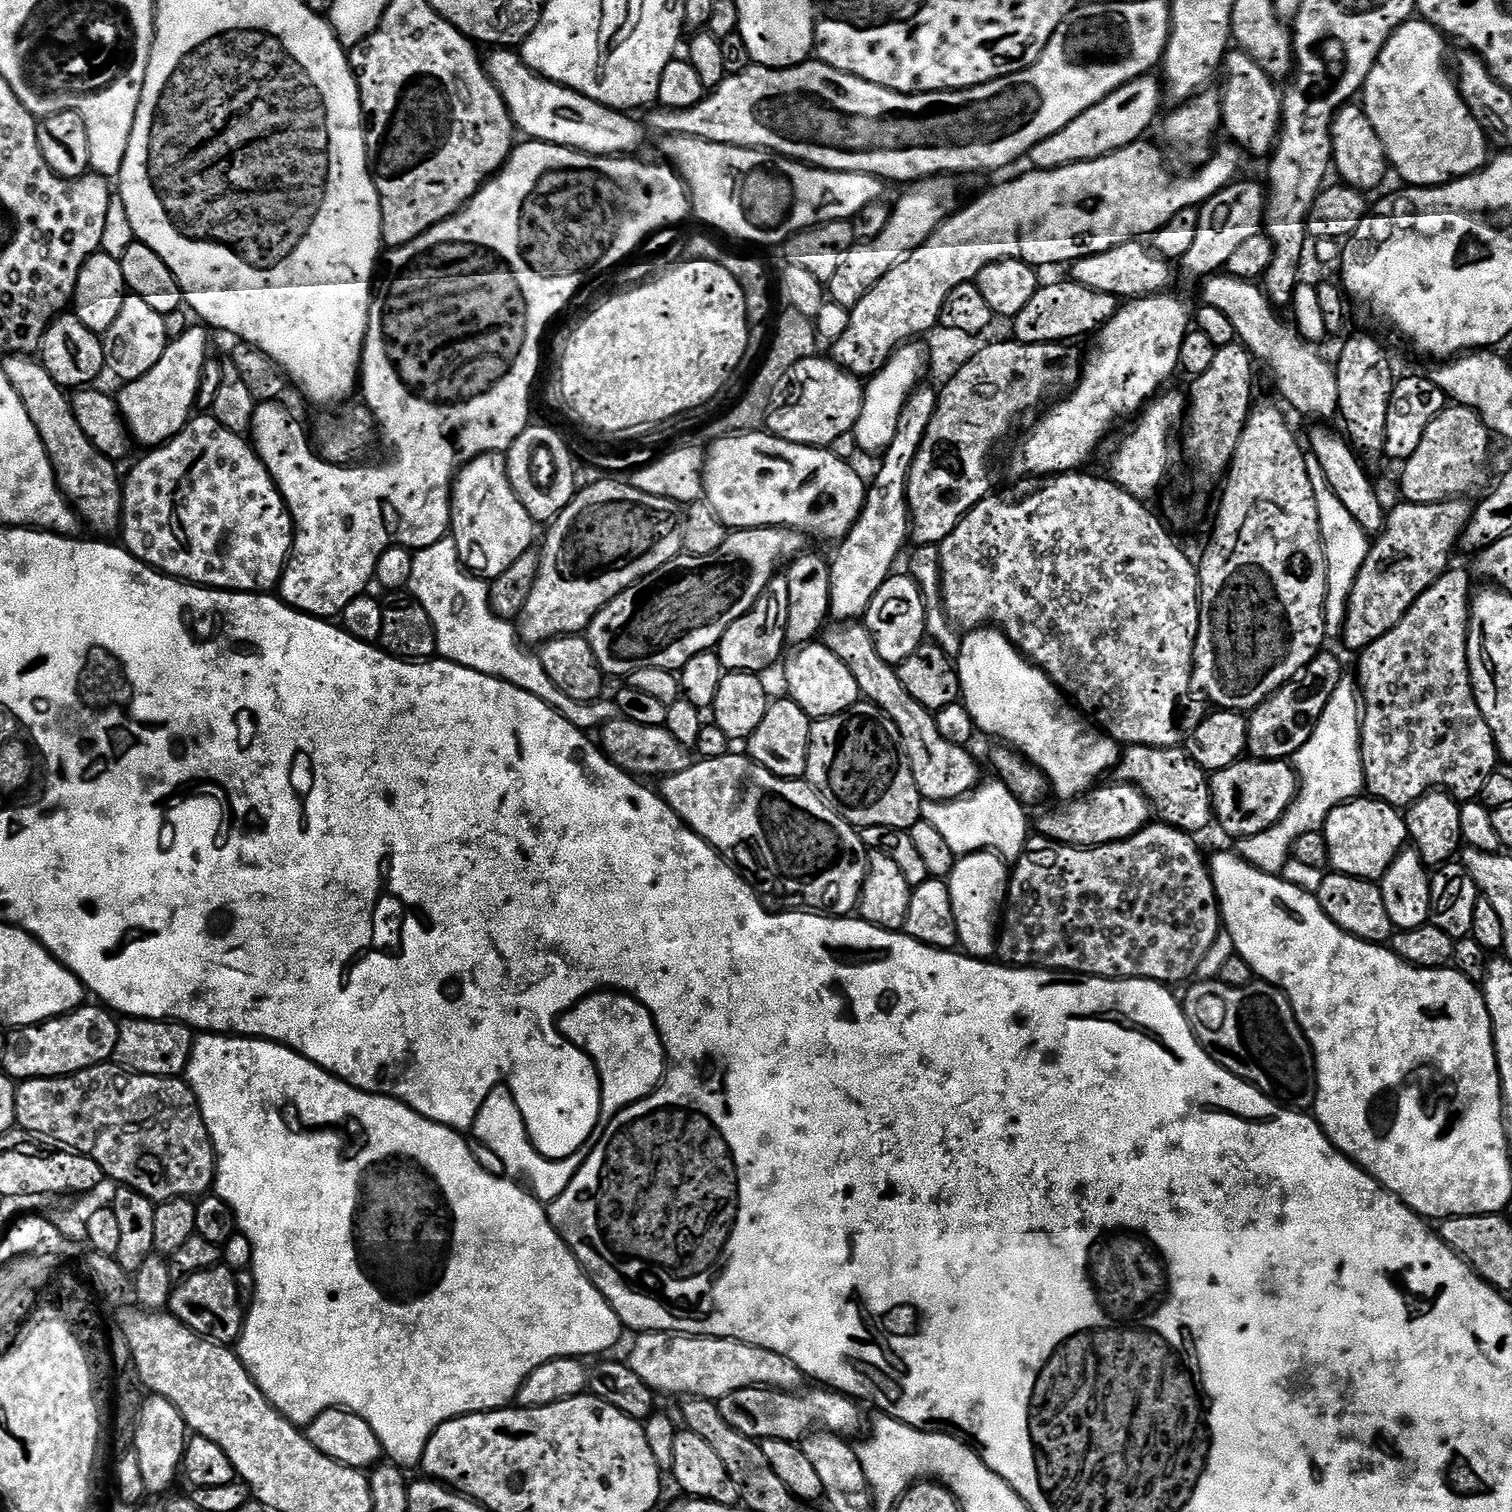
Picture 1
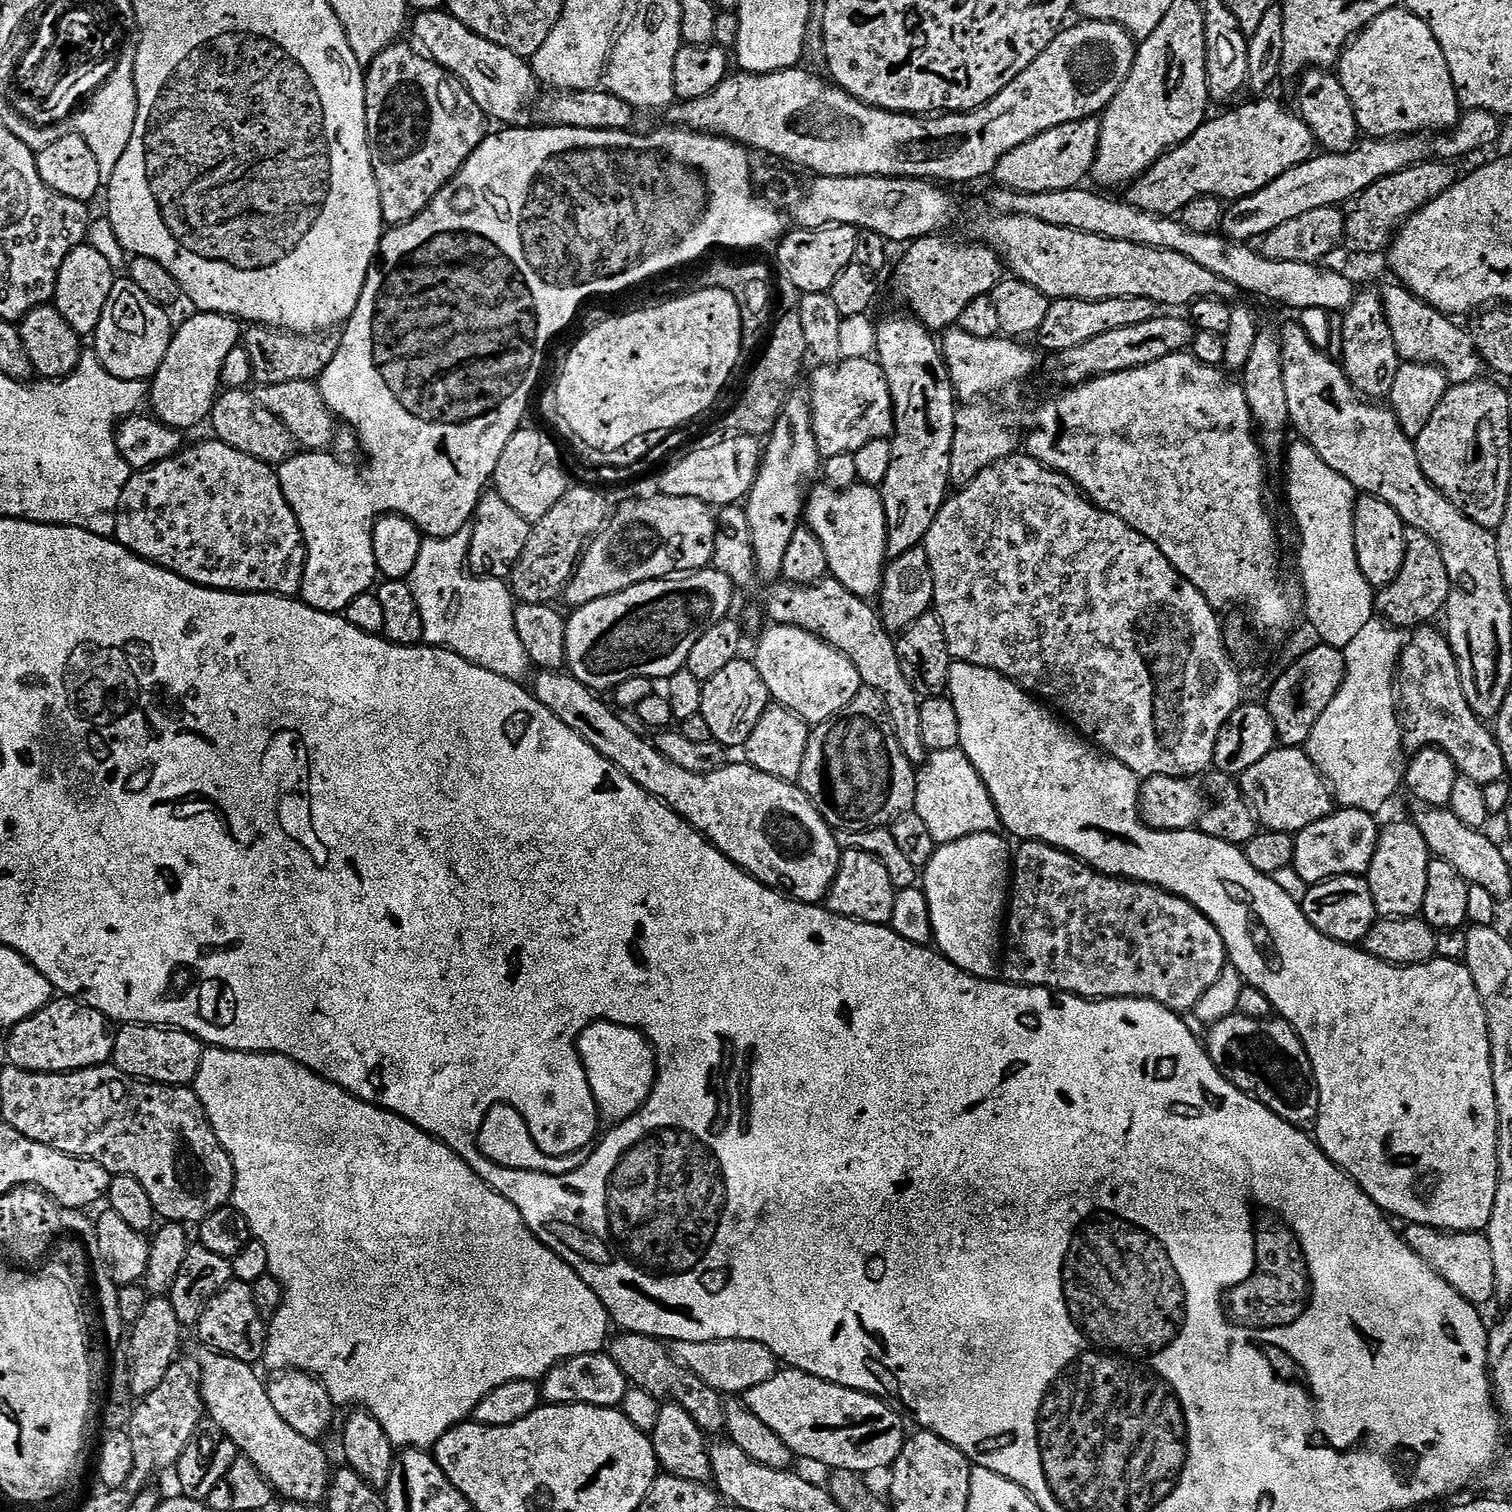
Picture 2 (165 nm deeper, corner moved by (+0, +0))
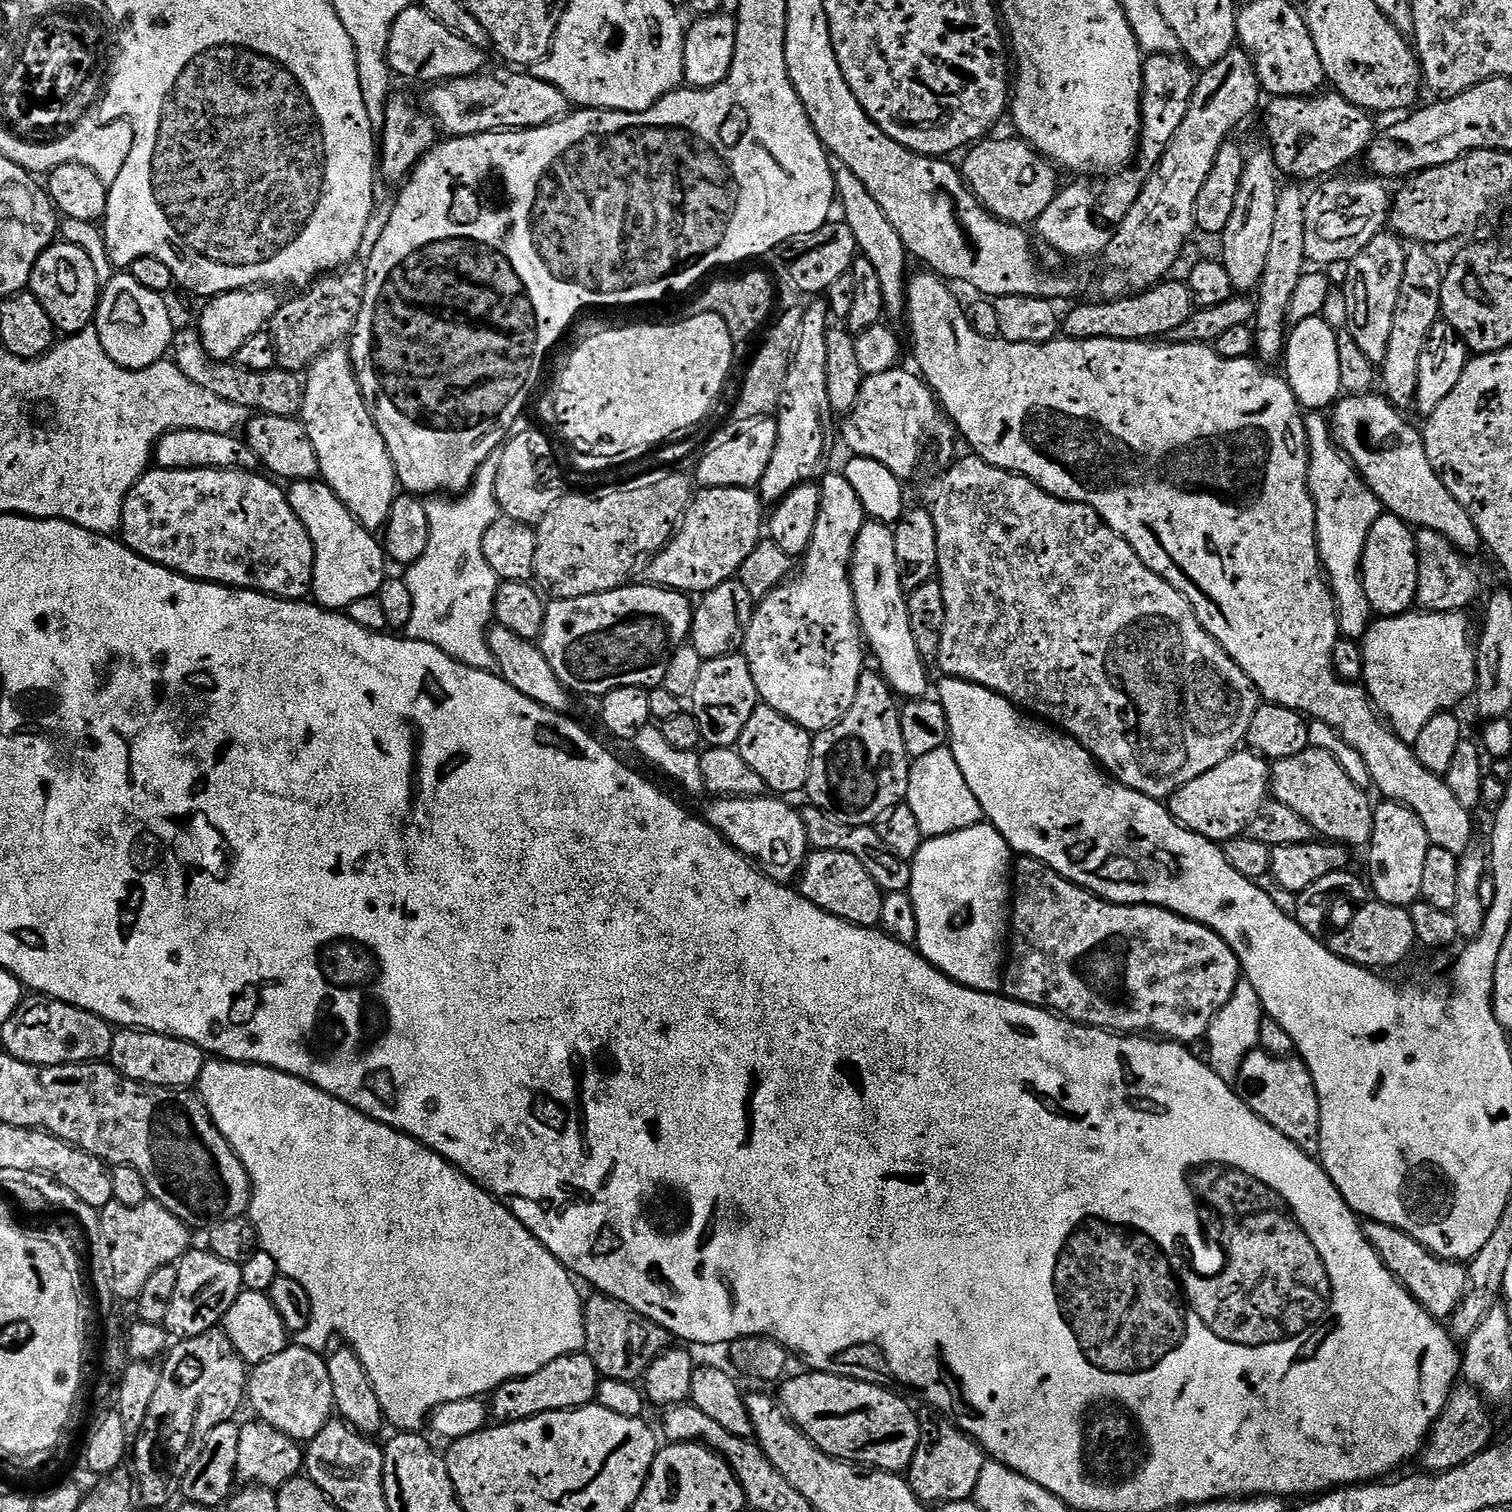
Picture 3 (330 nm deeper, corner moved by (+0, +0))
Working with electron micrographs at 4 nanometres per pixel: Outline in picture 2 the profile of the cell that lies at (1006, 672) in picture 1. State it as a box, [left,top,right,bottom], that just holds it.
[947,663,1498,1232]

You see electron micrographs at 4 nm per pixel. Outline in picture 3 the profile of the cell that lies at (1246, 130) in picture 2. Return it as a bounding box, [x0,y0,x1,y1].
[1264,90,1378,180]

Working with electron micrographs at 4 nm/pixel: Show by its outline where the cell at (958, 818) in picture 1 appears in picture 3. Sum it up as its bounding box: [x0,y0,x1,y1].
[906,747,984,838]

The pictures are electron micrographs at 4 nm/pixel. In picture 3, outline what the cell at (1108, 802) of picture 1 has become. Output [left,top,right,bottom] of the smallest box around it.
[1166,750,1270,842]

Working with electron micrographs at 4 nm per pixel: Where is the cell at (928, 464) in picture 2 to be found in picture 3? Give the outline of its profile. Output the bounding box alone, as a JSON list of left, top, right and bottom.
[830,158,910,321]

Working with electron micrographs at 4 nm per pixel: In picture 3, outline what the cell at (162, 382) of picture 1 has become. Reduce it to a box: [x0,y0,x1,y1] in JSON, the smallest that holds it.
[198,286,282,361]

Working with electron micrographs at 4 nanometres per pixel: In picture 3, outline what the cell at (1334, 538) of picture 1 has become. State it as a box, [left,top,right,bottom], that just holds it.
[1304,410,1382,641]

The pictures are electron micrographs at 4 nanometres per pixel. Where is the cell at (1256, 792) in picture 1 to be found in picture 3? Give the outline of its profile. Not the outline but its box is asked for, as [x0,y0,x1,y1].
[1270,746,1374,849]

